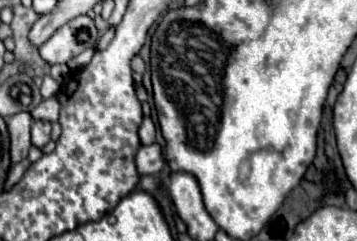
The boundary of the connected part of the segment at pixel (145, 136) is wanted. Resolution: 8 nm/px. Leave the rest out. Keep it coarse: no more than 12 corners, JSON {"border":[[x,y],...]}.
{"border":[[144,117],[140,127],[142,145],[154,143],[156,127],[152,117]]}

